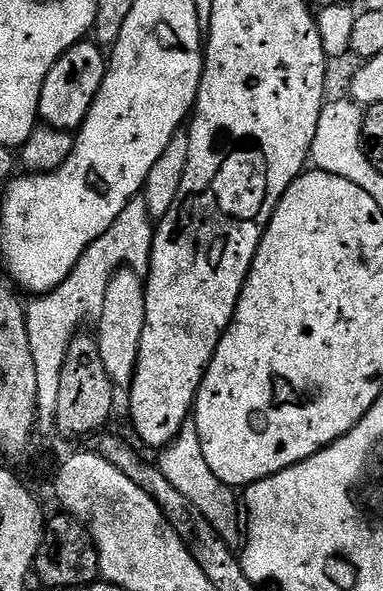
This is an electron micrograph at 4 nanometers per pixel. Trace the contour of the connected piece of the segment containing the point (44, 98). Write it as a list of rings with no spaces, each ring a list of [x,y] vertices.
[[[85,39],[67,49],[58,59],[58,63],[50,67],[50,75],[46,75],[46,83],[40,96],[39,120],[52,129],[79,130],[98,95],[98,87],[102,87],[102,79],[106,74],[106,53],[99,44]]]

